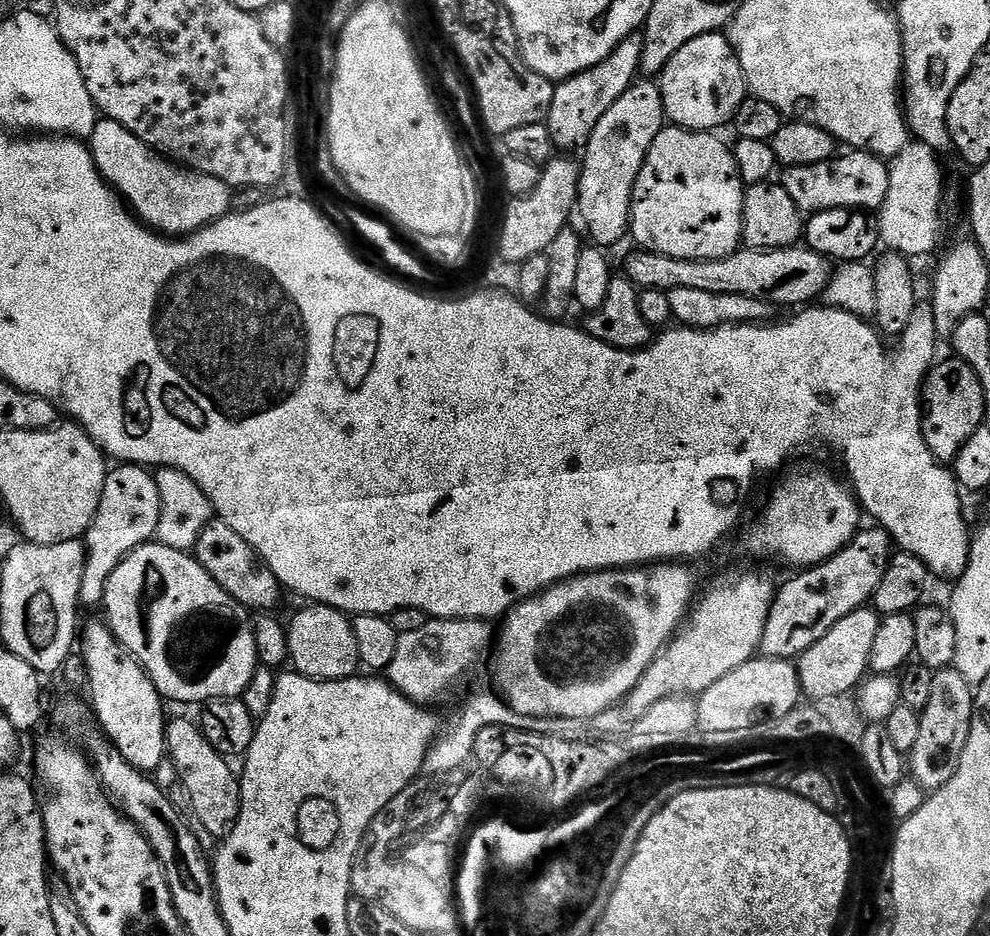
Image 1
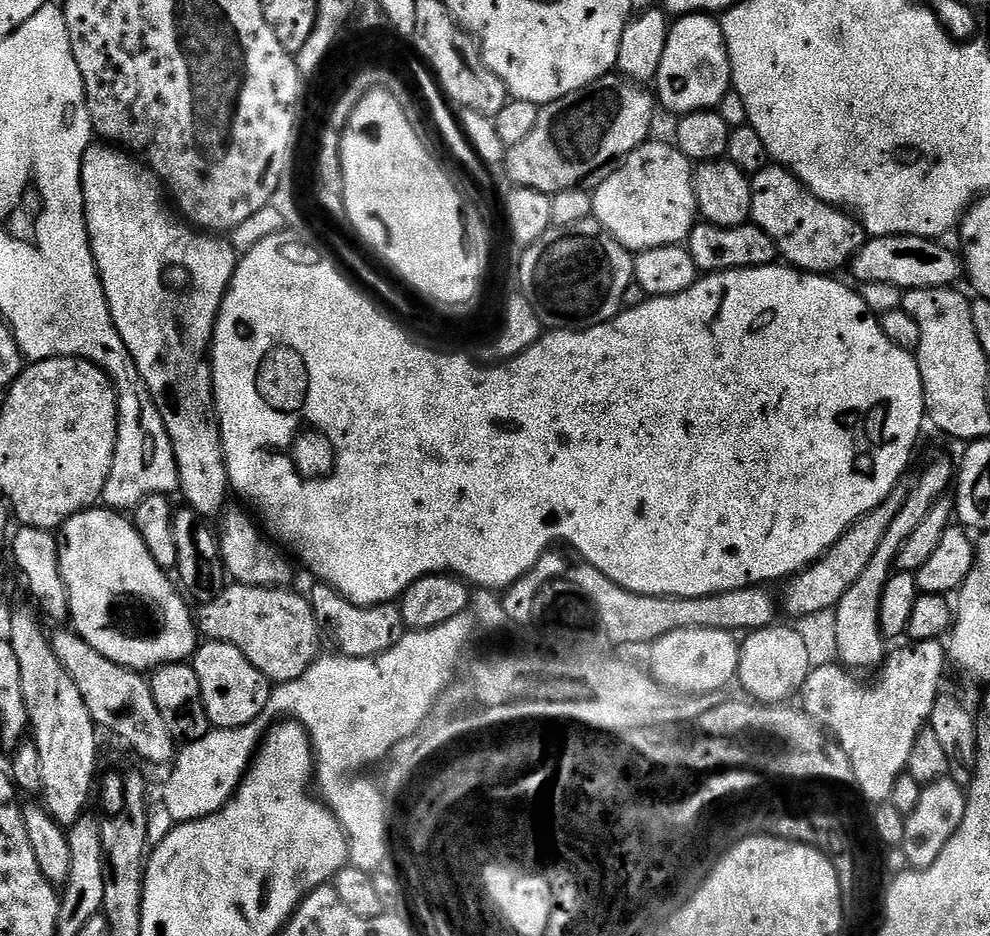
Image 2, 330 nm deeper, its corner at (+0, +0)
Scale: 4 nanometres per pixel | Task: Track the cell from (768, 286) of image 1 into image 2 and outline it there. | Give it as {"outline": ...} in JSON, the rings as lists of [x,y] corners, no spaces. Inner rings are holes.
{"outline":[[[874,236],[856,251],[850,273],[857,285],[889,283],[901,290],[910,288],[951,288],[962,276],[962,260],[936,238],[927,236]]]}

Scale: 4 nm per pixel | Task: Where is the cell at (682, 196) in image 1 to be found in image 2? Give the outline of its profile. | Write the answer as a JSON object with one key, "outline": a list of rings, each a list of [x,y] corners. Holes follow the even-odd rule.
{"outline":[[[657,138],[638,146],[622,163],[612,169],[601,184],[595,185],[592,192],[592,216],[612,237],[629,252],[639,254],[654,250],[658,246],[683,245],[698,223],[696,191],[692,185],[693,161],[687,160],[675,143],[663,144]]]}

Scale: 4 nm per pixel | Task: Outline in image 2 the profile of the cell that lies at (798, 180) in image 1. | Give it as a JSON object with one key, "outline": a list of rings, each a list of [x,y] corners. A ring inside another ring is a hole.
{"outline":[[[775,162],[755,173],[751,182],[751,223],[774,238],[777,253],[783,259],[785,256],[791,267],[801,272],[836,274],[839,268],[847,269],[851,265],[853,256],[866,239],[864,227],[855,216],[817,198],[794,173]]]}

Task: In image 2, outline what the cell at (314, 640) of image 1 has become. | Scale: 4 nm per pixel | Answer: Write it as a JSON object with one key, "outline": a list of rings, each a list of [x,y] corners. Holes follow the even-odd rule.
{"outline":[[[229,583],[210,602],[198,608],[198,632],[209,641],[232,643],[271,682],[285,684],[300,678],[321,655],[322,637],[311,599],[291,592],[291,587],[256,588]]]}

